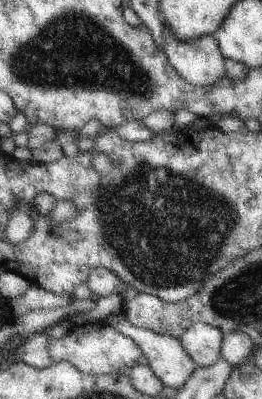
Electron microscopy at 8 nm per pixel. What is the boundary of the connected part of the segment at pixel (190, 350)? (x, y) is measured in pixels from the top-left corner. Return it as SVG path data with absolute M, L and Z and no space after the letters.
M197 322L192 323L180 340L184 350L190 355L195 365L208 368L215 365L221 357L223 332L215 326Z

